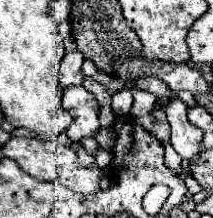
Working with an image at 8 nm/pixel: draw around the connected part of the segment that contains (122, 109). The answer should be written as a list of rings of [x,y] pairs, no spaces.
[[[122,89],[112,96],[112,109],[117,116],[129,114],[133,105],[133,95],[128,89]]]

